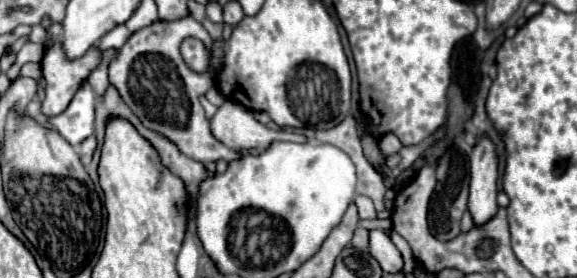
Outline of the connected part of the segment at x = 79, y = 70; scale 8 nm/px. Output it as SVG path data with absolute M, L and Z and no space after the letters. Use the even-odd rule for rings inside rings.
M59 41L53 45L51 51L45 53L41 61L41 71L47 79L47 97L43 101L43 113L47 117L61 115L67 109L73 93L99 65L99 59L101 53L97 51L97 47L93 47L89 53L85 53L85 57L81 57L81 61L65 61L65 53L61 53Z

